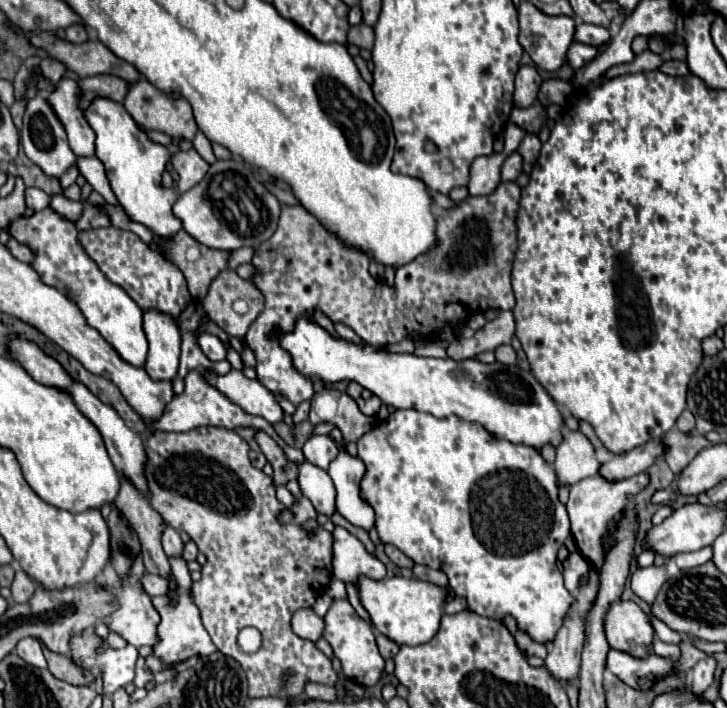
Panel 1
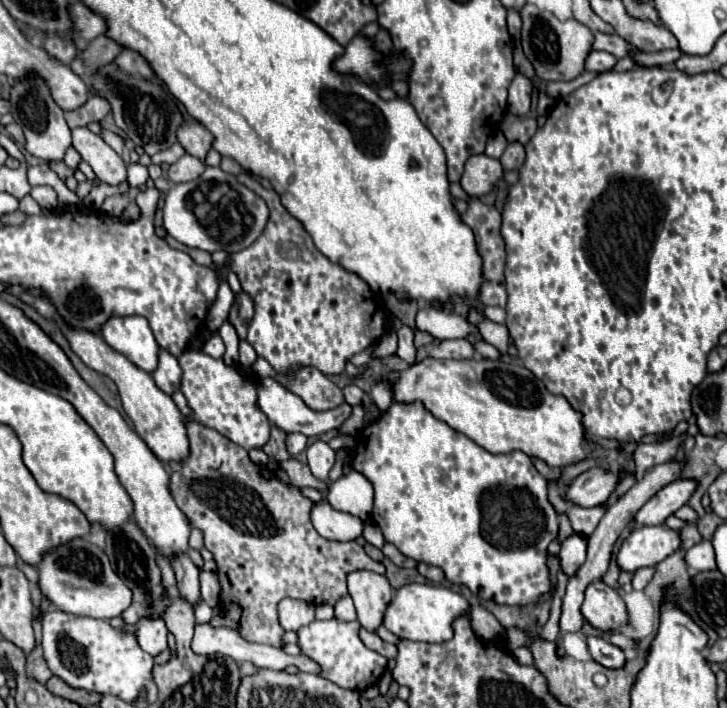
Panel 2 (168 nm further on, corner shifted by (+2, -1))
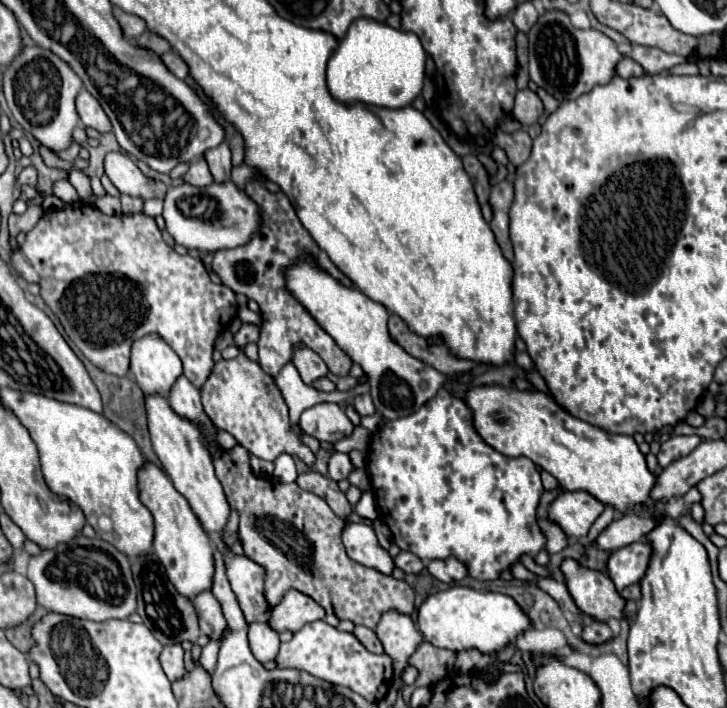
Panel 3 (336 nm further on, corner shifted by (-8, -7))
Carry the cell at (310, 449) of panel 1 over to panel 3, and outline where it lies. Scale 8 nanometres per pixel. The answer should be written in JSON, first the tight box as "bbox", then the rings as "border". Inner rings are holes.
{"bbox":[328,452,354,480],"border":[[[332,452],[332,456],[330,456],[330,460],[328,460],[328,478],[332,478],[332,480],[342,480],[342,478],[346,478],[348,474],[350,474],[350,470],[352,470],[354,466],[352,466],[352,462],[350,462],[350,458],[348,458],[348,454],[342,454],[342,452]]]}

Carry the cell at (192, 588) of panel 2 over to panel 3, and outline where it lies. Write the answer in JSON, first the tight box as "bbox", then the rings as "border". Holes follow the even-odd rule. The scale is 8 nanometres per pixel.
{"bbox":[192,590,226,638],"border":[[[204,590],[192,600],[192,604],[198,612],[200,630],[204,634],[208,634],[210,638],[218,638],[222,634],[222,630],[226,628],[226,618],[224,618],[220,602],[214,598],[214,594],[210,590]]]}

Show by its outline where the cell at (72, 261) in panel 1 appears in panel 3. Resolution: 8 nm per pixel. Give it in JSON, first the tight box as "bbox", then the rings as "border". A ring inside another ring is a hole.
{"bbox":[130,334,182,396],"border":[[[146,334],[132,344],[130,372],[142,392],[168,396],[170,386],[182,374],[182,362],[158,334]]]}

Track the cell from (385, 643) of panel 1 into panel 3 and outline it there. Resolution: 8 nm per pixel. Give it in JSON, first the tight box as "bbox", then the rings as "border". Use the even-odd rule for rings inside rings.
{"bbox":[354,626,384,654],"border":[[[356,626],[356,628],[354,628],[354,636],[356,636],[370,652],[374,652],[374,654],[384,654],[384,648],[382,648],[382,644],[380,644],[380,640],[378,640],[378,636],[376,636],[374,630],[370,630],[370,628],[366,628],[366,626]]]}

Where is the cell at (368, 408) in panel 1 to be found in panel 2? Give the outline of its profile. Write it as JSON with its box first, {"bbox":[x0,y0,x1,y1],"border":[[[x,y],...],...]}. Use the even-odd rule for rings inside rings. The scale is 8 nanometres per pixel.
{"bbox":[258,378,352,436],"border":[[[262,378],[262,382],[258,384],[258,406],[268,416],[268,420],[272,424],[276,424],[278,428],[282,428],[284,432],[288,432],[288,434],[290,432],[300,432],[304,436],[320,436],[320,434],[324,434],[328,430],[338,430],[340,424],[352,412],[352,408],[348,404],[342,404],[342,406],[326,410],[326,412],[316,412],[316,410],[308,408],[300,396],[294,396],[292,392],[288,392],[284,386],[280,386],[272,378]]]}

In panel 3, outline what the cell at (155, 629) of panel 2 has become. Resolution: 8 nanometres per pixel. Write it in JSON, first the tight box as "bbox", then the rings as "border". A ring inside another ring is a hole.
{"bbox":[160,644,186,680],"border":[[[170,644],[170,646],[162,648],[160,664],[162,664],[162,668],[170,680],[176,680],[186,672],[184,664],[182,664],[182,656],[184,656],[184,650],[180,644]]]}

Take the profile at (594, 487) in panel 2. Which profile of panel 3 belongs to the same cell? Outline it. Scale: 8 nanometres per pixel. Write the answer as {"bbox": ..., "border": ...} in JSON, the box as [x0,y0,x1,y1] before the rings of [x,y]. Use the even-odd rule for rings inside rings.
{"bbox":[550,490,604,540],"border":[[[576,490],[576,492],[562,492],[552,508],[550,508],[550,518],[562,526],[566,536],[570,540],[574,538],[584,538],[590,530],[590,526],[596,522],[596,518],[602,514],[604,504],[592,494]]]}

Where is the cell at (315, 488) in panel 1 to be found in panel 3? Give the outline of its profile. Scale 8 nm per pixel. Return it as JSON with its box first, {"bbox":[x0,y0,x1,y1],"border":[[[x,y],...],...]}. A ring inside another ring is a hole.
{"bbox":[342,524,394,574],"border":[[[346,524],[342,530],[342,544],[346,548],[346,554],[364,564],[380,570],[382,574],[392,574],[394,560],[390,554],[380,548],[376,532],[368,524]]]}

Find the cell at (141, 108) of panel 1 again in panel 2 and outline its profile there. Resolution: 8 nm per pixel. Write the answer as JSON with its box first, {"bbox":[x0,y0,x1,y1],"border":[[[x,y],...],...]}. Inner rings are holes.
{"bbox":[178,120,214,162],"border":[[[190,120],[178,130],[178,142],[184,146],[184,150],[188,154],[192,154],[204,162],[206,154],[212,150],[214,136],[200,122]]]}

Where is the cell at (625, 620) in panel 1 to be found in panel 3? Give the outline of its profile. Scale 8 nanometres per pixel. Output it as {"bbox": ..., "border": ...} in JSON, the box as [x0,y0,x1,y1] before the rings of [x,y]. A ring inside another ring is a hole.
{"bbox":[562,560,626,622],"border":[[[564,560],[562,572],[568,580],[568,590],[576,606],[598,622],[608,622],[610,618],[624,618],[626,600],[618,594],[614,582],[602,574],[588,568],[580,568],[574,560]]]}

